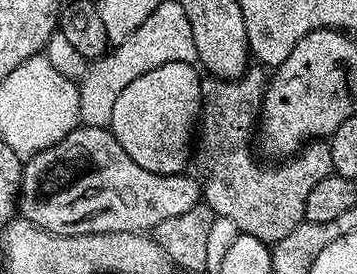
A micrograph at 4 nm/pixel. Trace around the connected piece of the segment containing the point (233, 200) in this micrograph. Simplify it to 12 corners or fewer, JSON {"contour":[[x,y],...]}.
{"contour":[[267,73],[202,80],[204,204],[276,243],[334,171],[325,139],[253,158]]}

